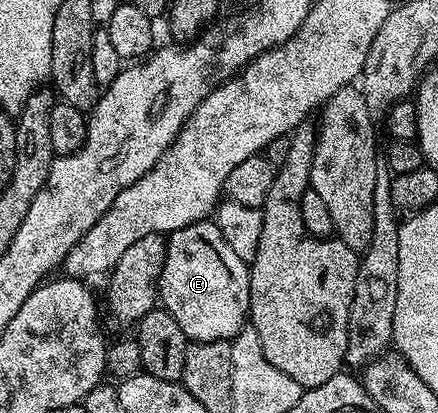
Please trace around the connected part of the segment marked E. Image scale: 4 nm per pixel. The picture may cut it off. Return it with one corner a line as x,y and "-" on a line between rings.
215,220
199,221
193,225
182,227
178,231
167,234
166,240
166,260
160,272
160,280
158,282
158,301
162,308
170,315
174,315
174,323
178,323
178,327
182,327
182,331
188,336
189,342
194,341
231,341
237,337
241,329
245,328
248,321
248,304
250,303
250,279
248,271
249,262
238,259
237,253
230,247
230,243
226,243
226,239
222,239
222,231
216,226

